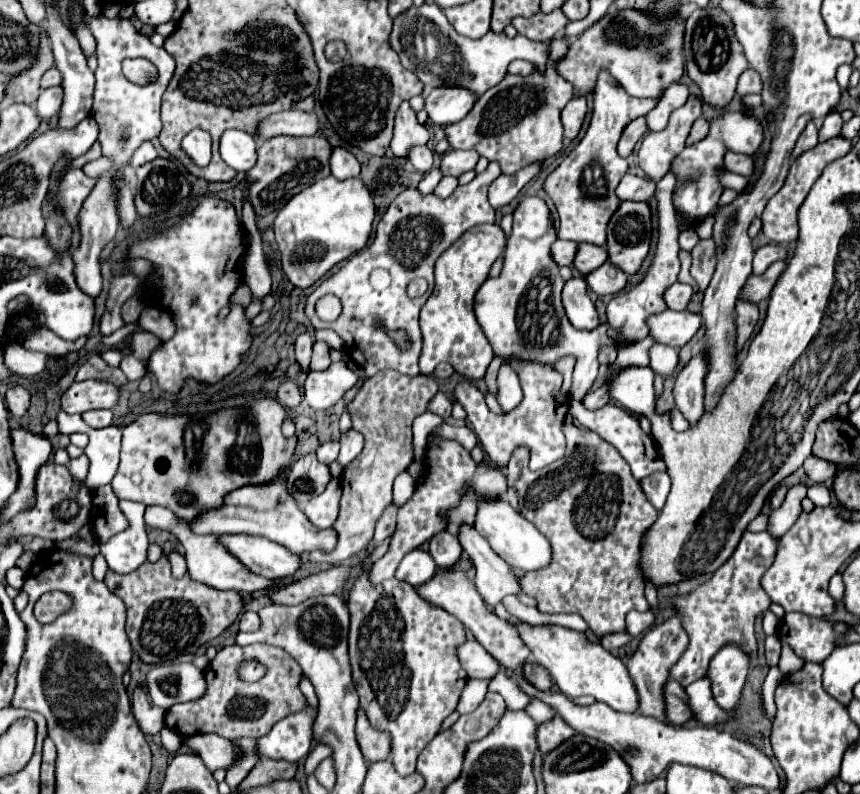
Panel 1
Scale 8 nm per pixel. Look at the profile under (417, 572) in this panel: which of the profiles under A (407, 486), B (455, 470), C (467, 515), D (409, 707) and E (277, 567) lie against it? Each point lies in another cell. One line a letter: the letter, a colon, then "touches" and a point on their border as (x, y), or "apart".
A: apart
B: touches (402, 559)
C: apart
D: touches (405, 582)
E: apart

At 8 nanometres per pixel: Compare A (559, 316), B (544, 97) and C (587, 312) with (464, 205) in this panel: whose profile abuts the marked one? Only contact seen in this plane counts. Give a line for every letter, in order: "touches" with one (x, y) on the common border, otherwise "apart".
A: apart
B: touches (498, 165)
C: apart

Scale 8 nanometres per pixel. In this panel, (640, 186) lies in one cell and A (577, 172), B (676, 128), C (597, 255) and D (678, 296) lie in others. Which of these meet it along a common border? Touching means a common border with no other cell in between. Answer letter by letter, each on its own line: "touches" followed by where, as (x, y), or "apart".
A: touches (616, 188)
B: touches (649, 179)
C: apart
D: apart

